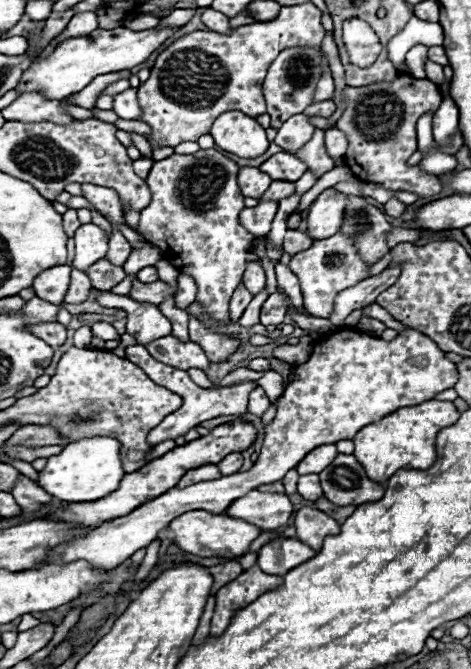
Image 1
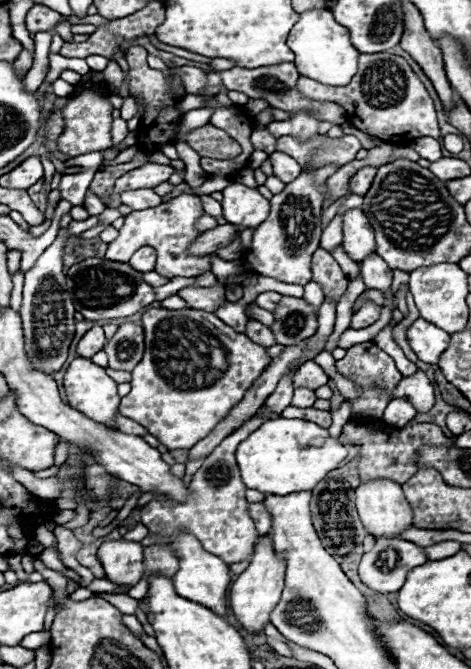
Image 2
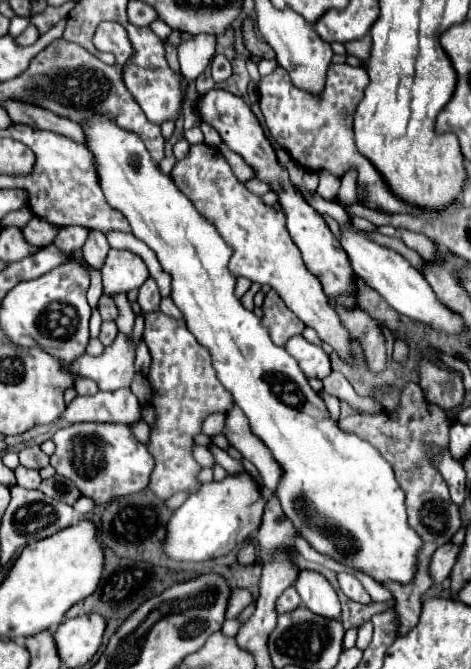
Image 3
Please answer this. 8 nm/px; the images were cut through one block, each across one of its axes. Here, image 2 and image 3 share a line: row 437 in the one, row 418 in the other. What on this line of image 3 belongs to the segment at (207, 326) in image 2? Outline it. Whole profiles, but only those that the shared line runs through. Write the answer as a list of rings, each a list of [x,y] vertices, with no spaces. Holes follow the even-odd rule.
[[[162,312],[146,314],[144,342],[152,356],[146,378],[152,386],[152,406],[156,410],[156,424],[146,442],[148,452],[156,460],[148,488],[162,500],[168,500],[178,492],[192,496],[202,488],[202,482],[198,480],[202,466],[190,456],[190,448],[196,446],[194,436],[202,432],[202,420],[206,420],[206,416],[228,412],[234,406],[234,400],[230,400],[230,392],[222,388],[222,382],[210,364],[210,352],[194,340],[194,334],[186,328],[184,320],[170,318]]]

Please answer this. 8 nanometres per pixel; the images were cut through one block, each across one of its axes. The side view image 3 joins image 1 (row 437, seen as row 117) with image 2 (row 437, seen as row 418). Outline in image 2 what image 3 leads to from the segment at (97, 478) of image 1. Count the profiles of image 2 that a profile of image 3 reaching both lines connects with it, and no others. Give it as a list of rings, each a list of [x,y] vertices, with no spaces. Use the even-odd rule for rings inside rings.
[[[276,418],[254,430],[236,450],[238,468],[246,488],[264,494],[292,494],[312,490],[328,472],[338,468],[348,456],[346,446],[328,434],[326,428],[298,418]]]

